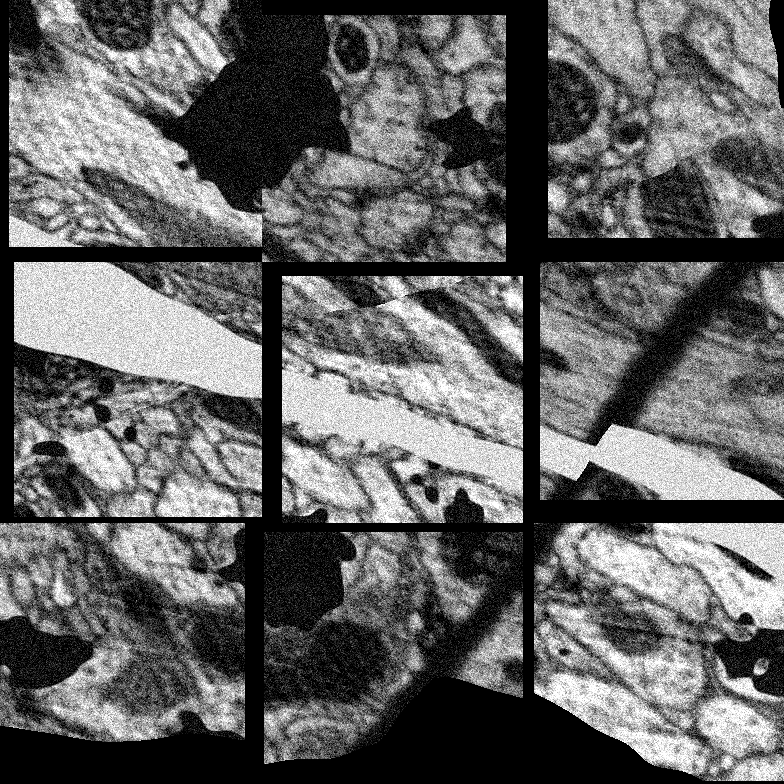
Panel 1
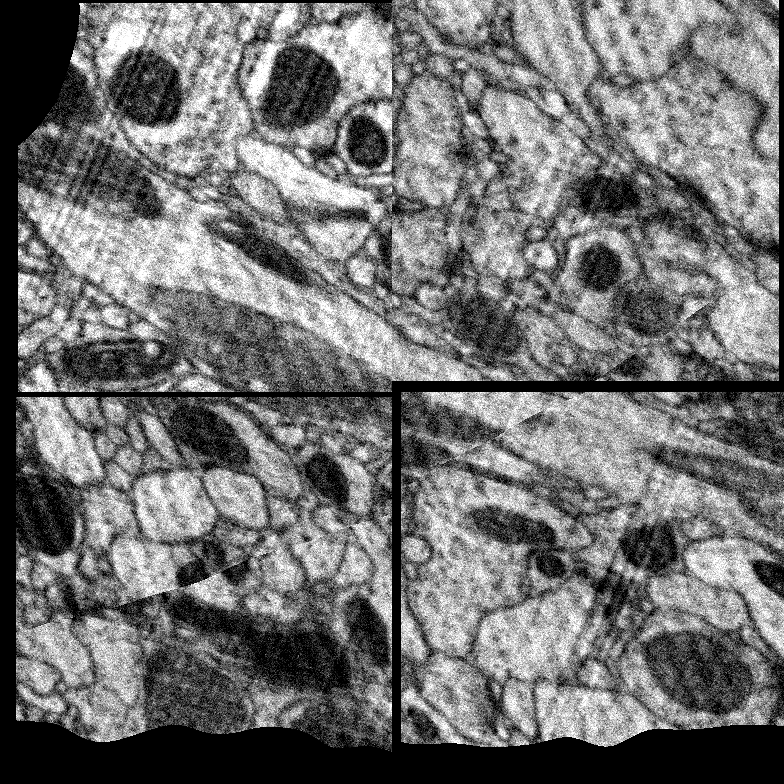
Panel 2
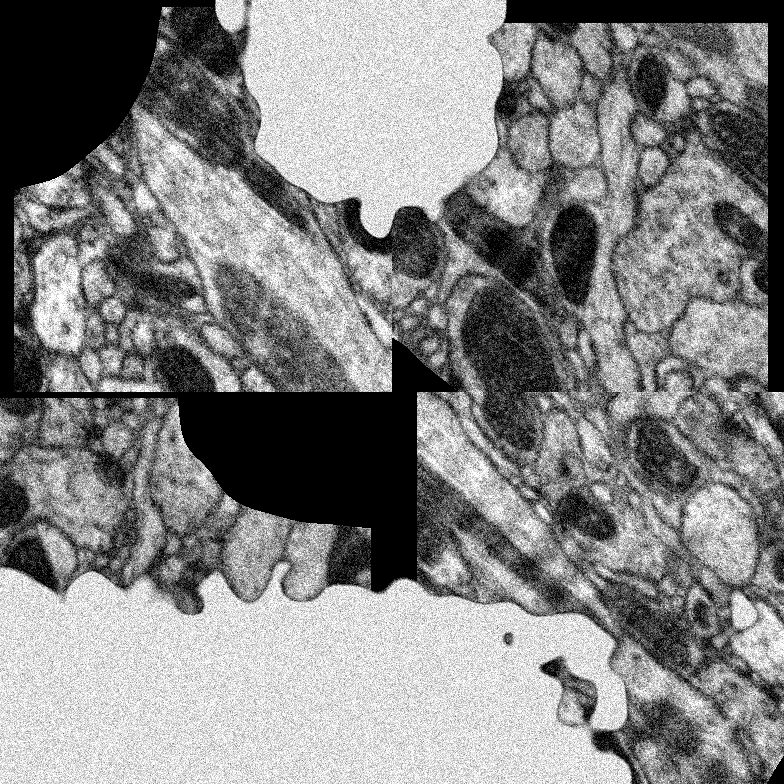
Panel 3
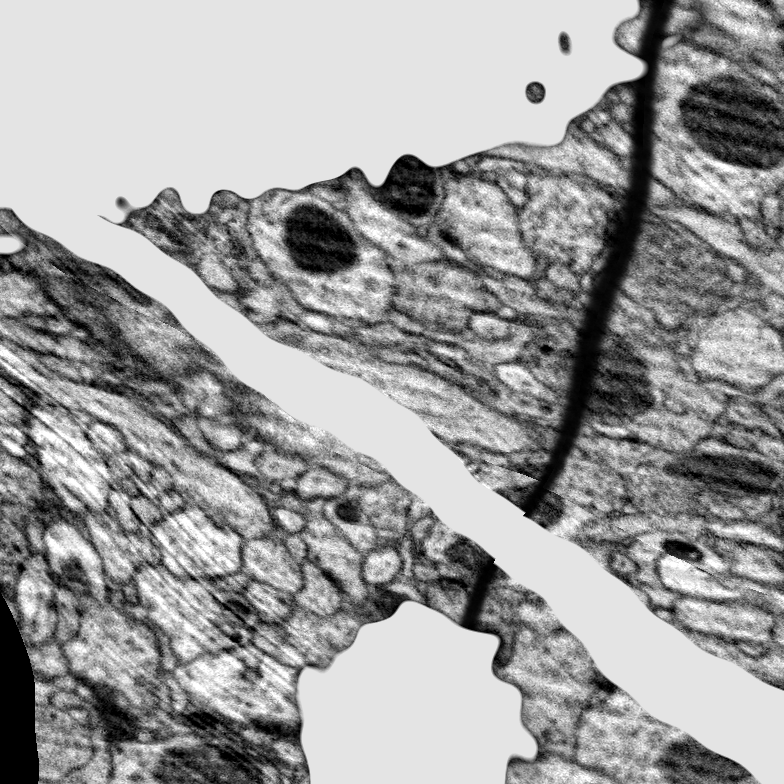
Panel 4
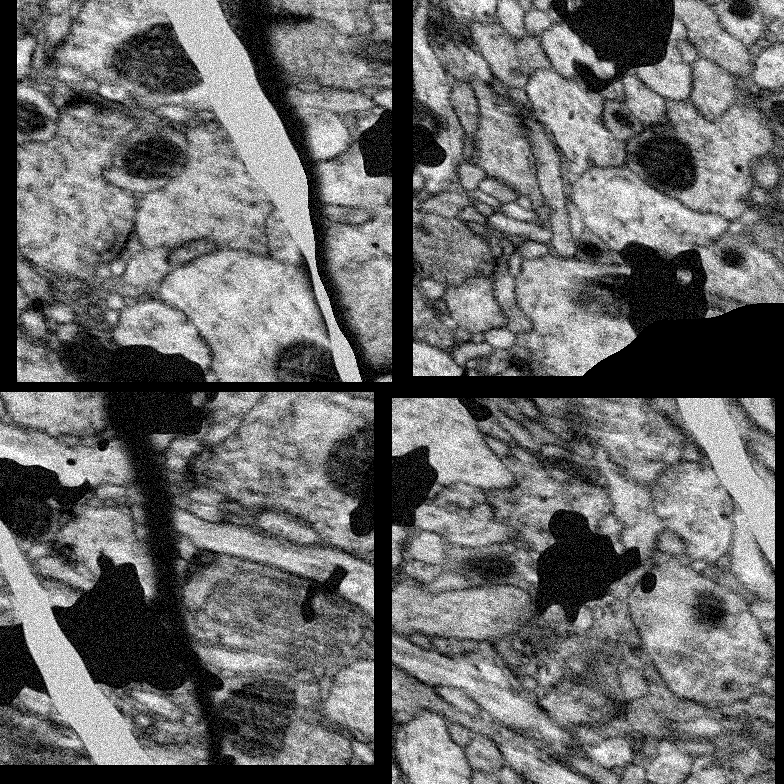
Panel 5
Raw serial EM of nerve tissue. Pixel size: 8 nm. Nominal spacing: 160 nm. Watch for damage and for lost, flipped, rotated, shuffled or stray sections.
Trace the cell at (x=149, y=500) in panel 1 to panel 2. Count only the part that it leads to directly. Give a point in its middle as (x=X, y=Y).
(x=109, y=512)

